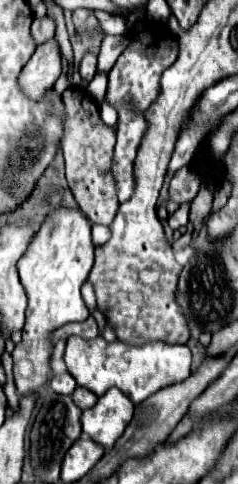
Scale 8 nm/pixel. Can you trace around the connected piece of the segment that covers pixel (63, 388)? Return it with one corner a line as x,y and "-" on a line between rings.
68,372
56,374
56,376
52,376
52,380
50,380
50,388
52,388
56,394
72,394
74,388
76,388
76,380
74,380

